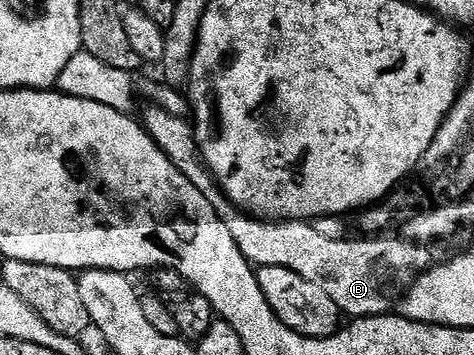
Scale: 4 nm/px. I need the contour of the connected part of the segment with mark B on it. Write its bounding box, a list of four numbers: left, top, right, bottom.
[144,105,436,319]

